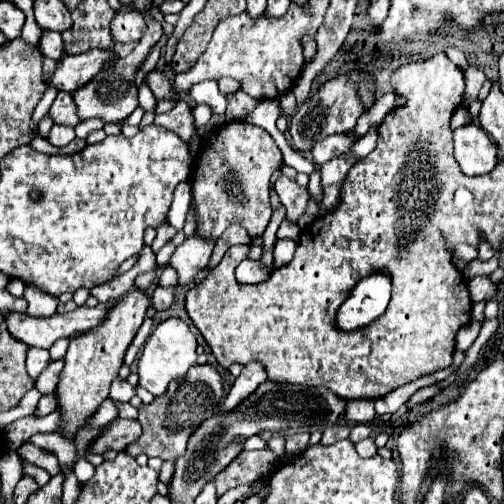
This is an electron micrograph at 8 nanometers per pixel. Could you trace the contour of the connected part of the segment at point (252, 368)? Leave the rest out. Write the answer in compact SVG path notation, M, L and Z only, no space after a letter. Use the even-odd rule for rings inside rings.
M253 361L253 363L249 363L249 365L245 365L243 371L241 371L241 375L235 379L235 383L233 383L233 387L231 387L231 391L229 391L229 395L227 395L227 399L225 399L223 407L221 407L221 411L231 411L233 407L237 407L237 405L239 405L243 399L247 399L265 379L267 379L267 371L265 371L265 367L263 367L261 363Z

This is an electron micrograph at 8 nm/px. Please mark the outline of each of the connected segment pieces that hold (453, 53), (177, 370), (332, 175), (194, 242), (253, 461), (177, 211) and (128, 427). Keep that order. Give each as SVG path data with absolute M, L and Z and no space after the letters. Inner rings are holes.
M450 47L446 51L446 55L451 62L453 62L455 65L457 65L457 67L461 69L462 72L465 72L465 70L468 68L469 63L465 55L459 49Z
M171 317L163 323L159 323L155 327L155 331L151 333L151 337L147 339L143 353L139 357L139 385L147 391L151 391L155 397L163 395L167 391L167 385L175 379L175 377L183 377L189 367L195 365L197 359L197 341L195 335L191 333L191 329L177 317Z
M339 155L321 165L321 183L331 185L331 183L341 183L347 177L347 171L351 165L357 163L355 155Z
M193 233L175 249L175 253L171 255L171 267L177 271L179 285L193 283L197 273L207 269L213 247L215 247L213 239Z
M261 449L261 451L243 451L231 467L223 469L213 481L217 487L217 495L223 495L229 487L239 487L245 483L253 483L267 473L275 471L277 467L277 457L273 455L271 449Z
M187 179L187 181L181 181L177 185L175 197L173 197L173 203L171 203L171 209L169 209L169 219L167 219L177 231L183 229L189 203L191 203L191 181Z
M115 419L111 423L111 427L101 437L95 439L89 453L105 453L107 449L125 451L127 445L131 445L133 441L139 439L139 435L141 435L141 425L137 421Z

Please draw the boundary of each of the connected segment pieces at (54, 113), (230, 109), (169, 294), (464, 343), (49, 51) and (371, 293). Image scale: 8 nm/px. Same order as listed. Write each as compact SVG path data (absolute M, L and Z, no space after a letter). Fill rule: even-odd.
M59 91L53 107L51 107L51 117L55 123L65 123L65 125L77 125L81 123L81 119L77 119L77 107L75 107L75 101L71 97L71 93L65 93L65 91Z
M241 90L229 94L227 99L229 103L226 109L226 123L243 120L259 104L259 100L250 97Z
M157 287L155 295L153 295L153 307L161 313L165 309L169 309L173 303L173 287Z
M471 319L467 325L463 325L463 327L459 329L459 333L457 333L457 345L455 345L455 347L457 347L459 351L467 351L467 349L473 345L473 341L477 339L479 329L481 329L481 323L475 321L475 319Z
M43 31L41 41L39 41L39 47L41 47L41 53L45 57L51 57L55 61L59 61L65 55L61 33L55 33L55 31Z
M373 273L361 279L347 301L339 307L335 315L335 329L339 331L357 331L371 325L387 309L391 297L391 279L387 275Z

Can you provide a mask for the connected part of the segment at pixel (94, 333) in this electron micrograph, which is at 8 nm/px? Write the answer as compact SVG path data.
M131 289L129 293L125 293L123 297L117 299L117 303L111 307L107 319L99 327L89 329L89 331L81 333L79 337L71 339L67 355L63 359L65 367L63 367L61 379L55 389L57 409L61 411L61 421L59 421L57 433L61 433L67 439L73 439L77 435L77 431L85 425L85 421L109 397L109 387L111 387L113 379L117 377L119 367L123 365L123 357L125 357L129 343L133 341L135 333L139 331L139 327L145 319L147 307L149 307L147 295L139 289Z

